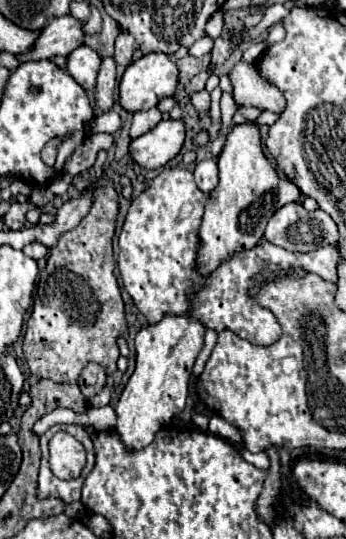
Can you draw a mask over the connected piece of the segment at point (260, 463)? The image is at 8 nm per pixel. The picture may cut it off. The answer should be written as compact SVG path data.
M243 449L243 451L241 451L241 455L243 455L243 459L245 459L245 461L253 463L257 469L267 469L267 467L269 467L269 463L271 463L271 459L269 459L269 455L265 455L265 451L261 451L261 453L251 453L251 451Z

